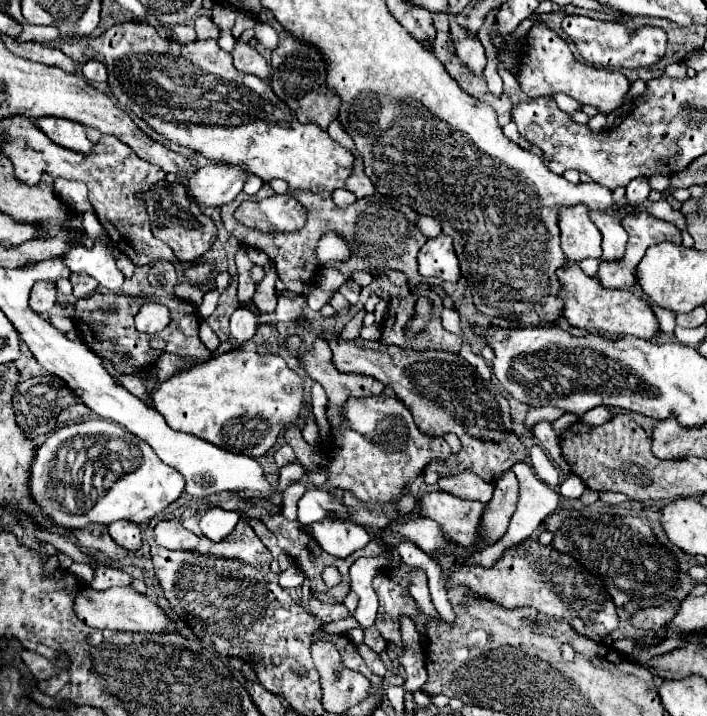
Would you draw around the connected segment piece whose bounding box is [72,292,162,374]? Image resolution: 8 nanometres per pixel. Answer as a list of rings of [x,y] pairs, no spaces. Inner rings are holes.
[[[92,294],[88,298],[82,298],[74,304],[74,324],[80,332],[80,340],[88,344],[90,350],[94,350],[100,358],[110,360],[116,371],[127,371],[134,374],[140,370],[148,371],[152,364],[162,354],[160,350],[150,348],[150,340],[154,336],[150,334],[140,334],[134,328],[134,314],[142,306],[142,298],[132,298],[132,296],[118,296],[118,294]],[[102,306],[112,306],[114,312],[106,314],[102,312]],[[126,350],[127,356],[122,356],[120,352]]]

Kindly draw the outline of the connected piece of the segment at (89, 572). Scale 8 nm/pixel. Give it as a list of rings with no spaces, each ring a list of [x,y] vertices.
[[[74,562],[74,564],[68,568],[68,572],[74,574],[74,576],[76,576],[80,582],[84,582],[84,584],[90,584],[90,582],[94,580],[94,568],[88,566],[88,564],[78,564],[78,562]]]

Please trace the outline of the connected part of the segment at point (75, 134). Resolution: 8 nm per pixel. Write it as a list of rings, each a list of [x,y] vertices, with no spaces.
[[[42,116],[36,120],[36,126],[56,144],[70,148],[74,152],[88,154],[92,148],[92,142],[86,138],[86,128],[78,122],[66,120],[66,118],[54,118],[54,116]]]

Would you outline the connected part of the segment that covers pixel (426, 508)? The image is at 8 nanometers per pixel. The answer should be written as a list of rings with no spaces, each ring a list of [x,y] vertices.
[[[444,492],[424,494],[418,500],[418,516],[426,516],[442,528],[446,540],[454,540],[456,544],[468,546],[478,540],[480,518],[484,512],[484,504],[462,500]]]

